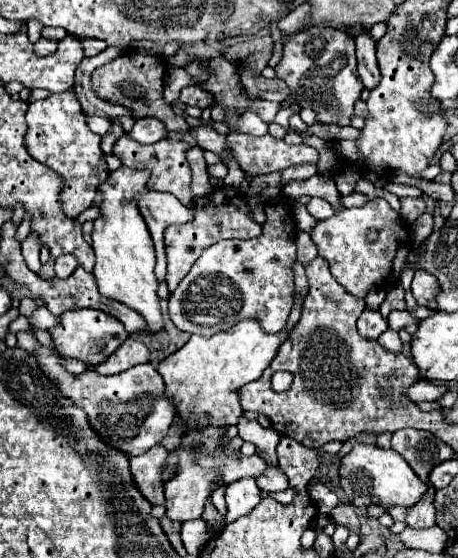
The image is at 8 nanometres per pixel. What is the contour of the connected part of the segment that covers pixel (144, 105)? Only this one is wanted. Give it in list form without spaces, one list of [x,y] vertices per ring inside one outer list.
[[[124,53],[116,57],[114,61],[94,69],[92,73],[92,85],[98,91],[100,97],[106,97],[110,103],[118,103],[130,111],[134,111],[134,119],[142,117],[156,117],[166,125],[168,131],[184,133],[188,131],[188,123],[178,117],[172,107],[164,101],[164,73],[166,73],[166,63],[158,57],[150,57],[144,53]]]

